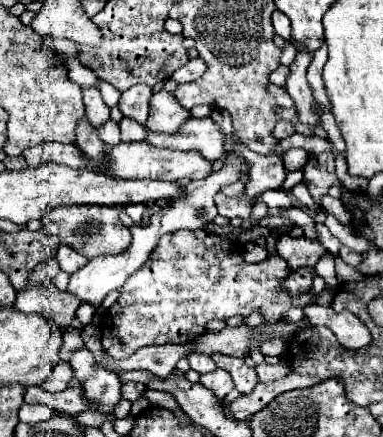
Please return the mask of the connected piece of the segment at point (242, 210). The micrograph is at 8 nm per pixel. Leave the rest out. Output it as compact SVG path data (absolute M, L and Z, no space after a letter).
M216 194L216 206L220 216L226 218L240 218L240 220L248 220L254 202L252 200L242 200L242 198L228 198L224 194Z

